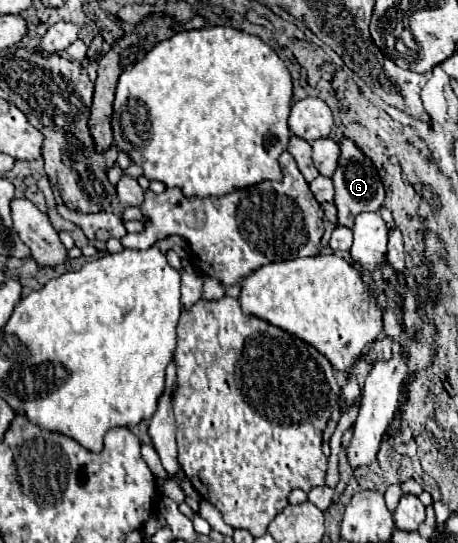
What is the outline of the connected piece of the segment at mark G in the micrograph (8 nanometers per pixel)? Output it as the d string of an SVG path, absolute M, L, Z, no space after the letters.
M343 138L341 140L341 156L339 156L339 166L333 174L333 184L335 184L335 206L339 210L339 224L351 228L353 220L357 214L361 212L377 212L379 206L383 204L383 182L377 174L377 168L373 166L373 162L359 150L359 146L355 146L355 142L351 142L351 138Z

